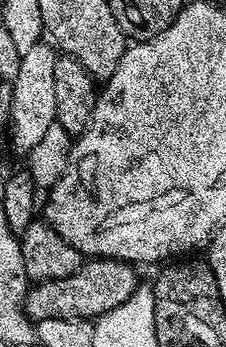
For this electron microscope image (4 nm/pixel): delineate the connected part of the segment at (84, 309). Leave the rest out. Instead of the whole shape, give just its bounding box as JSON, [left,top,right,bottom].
[25,258,139,322]

